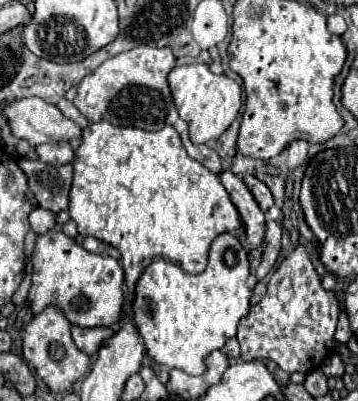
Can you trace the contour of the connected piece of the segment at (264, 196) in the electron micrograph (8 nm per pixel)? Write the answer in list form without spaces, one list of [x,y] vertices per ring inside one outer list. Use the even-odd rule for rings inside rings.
[[[245,175],[243,181],[245,181],[245,185],[249,187],[249,191],[253,193],[255,201],[259,203],[259,207],[261,207],[263,211],[267,211],[267,209],[273,205],[273,195],[271,195],[271,191],[267,189],[267,185],[265,185],[263,181],[259,181],[255,175]]]

